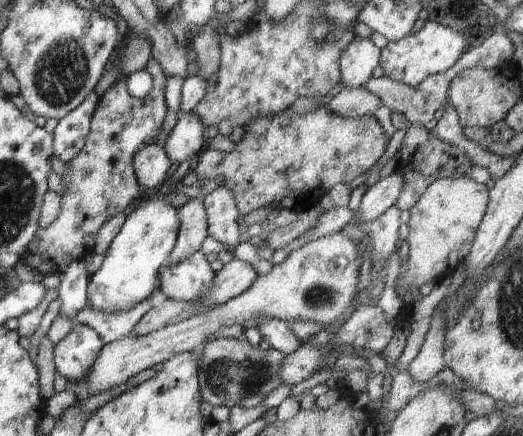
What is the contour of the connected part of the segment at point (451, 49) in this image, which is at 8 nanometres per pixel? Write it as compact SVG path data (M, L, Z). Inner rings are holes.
M428 21L414 34L409 34L403 40L391 41L381 49L379 66L392 81L417 86L428 76L435 76L455 66L455 62L467 51L467 40L463 34L441 26L435 21Z

